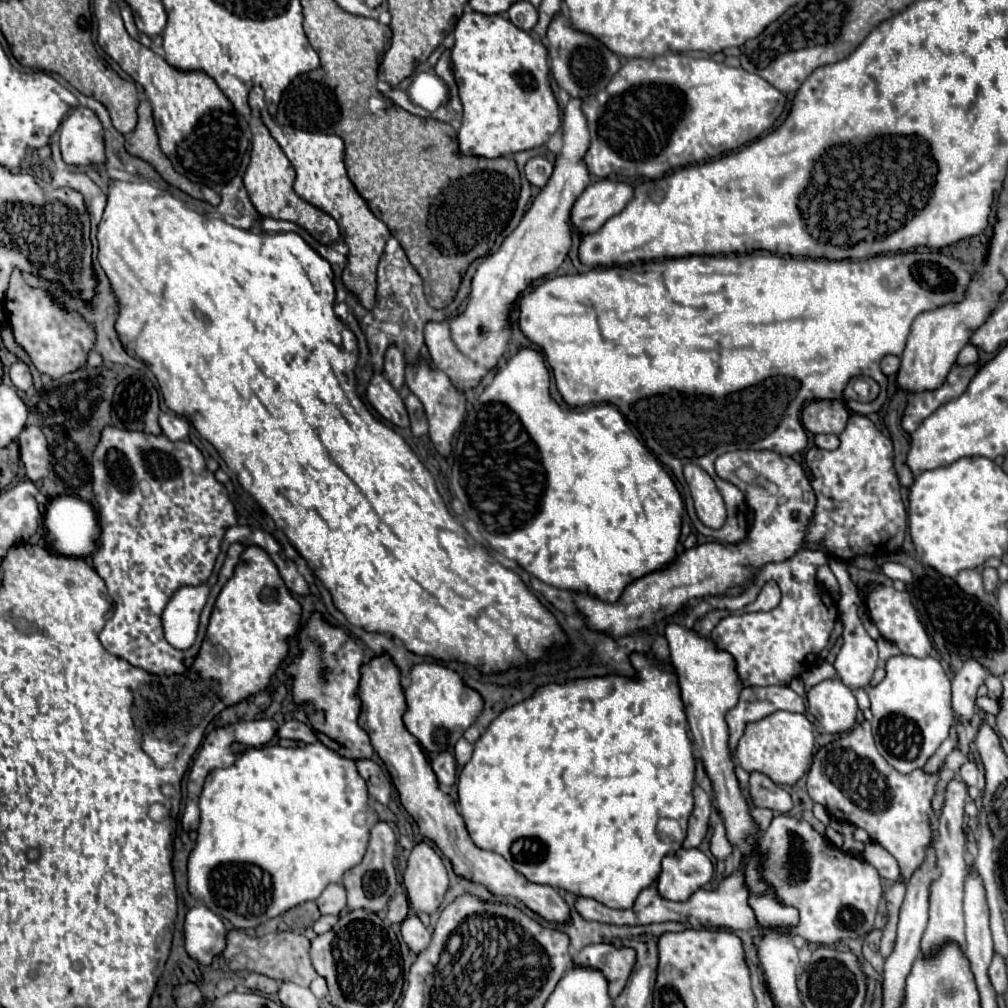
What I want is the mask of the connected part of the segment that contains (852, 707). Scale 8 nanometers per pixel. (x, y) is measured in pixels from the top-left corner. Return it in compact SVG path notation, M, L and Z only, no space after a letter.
M828 679L808 691L808 711L826 733L850 731L856 723L858 705L852 689L838 679Z

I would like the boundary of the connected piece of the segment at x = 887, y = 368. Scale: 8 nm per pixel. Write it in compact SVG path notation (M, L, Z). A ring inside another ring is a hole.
M886 355L886 357L882 359L882 373L884 373L884 375L894 375L894 373L898 371L898 367L900 367L900 359L898 359L898 357Z

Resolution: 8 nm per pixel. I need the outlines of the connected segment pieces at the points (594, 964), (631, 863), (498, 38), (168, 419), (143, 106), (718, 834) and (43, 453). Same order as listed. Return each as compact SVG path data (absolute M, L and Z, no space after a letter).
M600 943L600 945L588 945L588 947L580 949L572 961L578 967L588 967L588 969L600 971L606 977L608 993L614 999L622 993L622 989L628 981L628 975L636 961L636 953L634 953L634 949L610 947L606 943Z
M634 653L630 657L634 669L638 671L636 679L626 677L594 677L594 679L578 679L564 685L546 685L536 689L536 693L514 705L508 707L504 713L500 713L486 733L476 741L472 759L462 767L458 775L458 805L460 815L464 817L464 823L468 827L468 833L472 841L486 851L502 855L520 875L524 875L532 883L550 885L556 889L566 889L580 897L590 897L600 903L606 903L606 907L614 909L630 909L638 897L638 893L646 887L652 887L660 875L660 863L666 855L672 855L678 845L666 845L660 839L656 839L656 823L662 817L676 819L684 829L688 823L688 817L692 813L692 785L694 785L694 755L692 745L686 735L686 715L684 705L680 699L676 675L670 671L666 673L660 663L648 655Z
M468 11L462 15L454 29L456 43L452 47L454 77L458 83L460 101L464 105L462 127L458 131L460 153L480 157L502 157L526 149L546 145L546 141L560 129L560 109L550 87L550 67L546 61L546 47L540 39L530 37L526 31L512 25L502 15L484 15Z
M160 415L160 427L162 433L170 439L170 441L182 441L188 437L188 421L178 417L178 415Z
M142 101L138 107L138 125L132 131L132 137L128 139L126 149L128 149L128 153L150 161L170 185L190 193L196 199L206 199L204 191L200 191L200 187L196 183L188 181L184 175L176 173L172 169L170 159L160 151L158 135L156 135L156 127L154 127L154 119L152 119L152 107L148 101Z
M716 821L716 825L714 825L714 829L712 829L712 845L710 845L710 849L712 849L712 855L714 855L716 859L726 859L726 857L734 851L732 843L730 843L728 837L726 837L724 821Z
M36 425L24 427L18 437L18 447L20 447L20 459L26 467L26 477L30 481L44 479L50 467L50 451L48 441L40 431L40 427Z

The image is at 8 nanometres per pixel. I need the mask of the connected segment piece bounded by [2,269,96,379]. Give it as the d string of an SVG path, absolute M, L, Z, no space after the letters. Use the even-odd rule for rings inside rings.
M14 269L2 305L4 305L4 311L8 313L8 323L12 327L14 339L22 339L18 341L20 347L26 351L40 373L48 374L51 378L54 376L56 378L52 379L57 379L66 373L80 369L86 363L88 353L96 343L94 325L84 321L78 313L66 311L62 305L58 305L50 297L46 289L26 285L22 271ZM30 339L46 339L46 343L40 345Z

